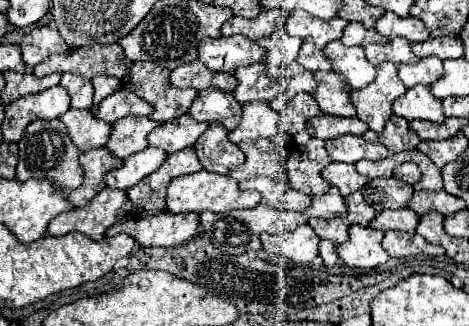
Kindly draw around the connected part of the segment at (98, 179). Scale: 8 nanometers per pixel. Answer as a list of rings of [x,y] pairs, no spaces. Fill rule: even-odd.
[[[101,147],[101,149],[89,151],[89,153],[81,153],[79,155],[79,165],[83,167],[83,183],[81,183],[81,187],[73,189],[67,195],[67,201],[75,209],[85,207],[97,193],[101,193],[105,189],[105,183],[103,183],[105,173],[121,167],[123,161],[113,157],[105,147]]]

